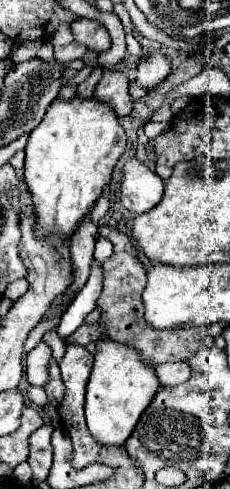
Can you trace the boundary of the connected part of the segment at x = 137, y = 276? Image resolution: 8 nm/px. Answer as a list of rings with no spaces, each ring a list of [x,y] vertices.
[[[105,225],[98,229],[98,234],[110,240],[114,246],[114,252],[108,260],[104,260],[104,290],[98,298],[98,310],[100,314],[100,322],[94,324],[82,324],[70,338],[66,338],[68,344],[78,344],[78,346],[88,346],[92,342],[98,342],[102,332],[98,326],[104,326],[106,336],[112,336],[112,340],[128,344],[128,346],[136,346],[136,350],[140,350],[144,354],[144,360],[150,362],[152,366],[164,364],[164,362],[184,362],[188,358],[192,358],[198,350],[204,348],[204,338],[208,336],[208,328],[206,326],[192,326],[186,330],[150,330],[150,326],[146,326],[144,322],[144,306],[142,306],[142,290],[146,286],[146,270],[144,264],[140,262],[136,248],[132,244],[132,240],[122,234],[116,228],[110,228]]]

